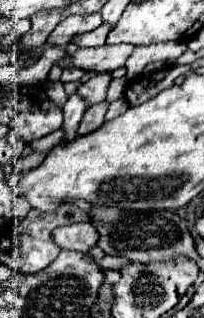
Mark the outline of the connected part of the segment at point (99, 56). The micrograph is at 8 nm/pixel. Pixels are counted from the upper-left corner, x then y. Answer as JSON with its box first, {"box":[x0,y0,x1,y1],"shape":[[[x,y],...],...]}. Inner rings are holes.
{"box":[55,43,133,71],"shape":[[[121,43],[121,45],[101,45],[93,49],[77,49],[73,55],[61,57],[55,65],[61,69],[77,67],[83,71],[115,71],[117,67],[123,67],[127,57],[133,53],[133,45]]]}

